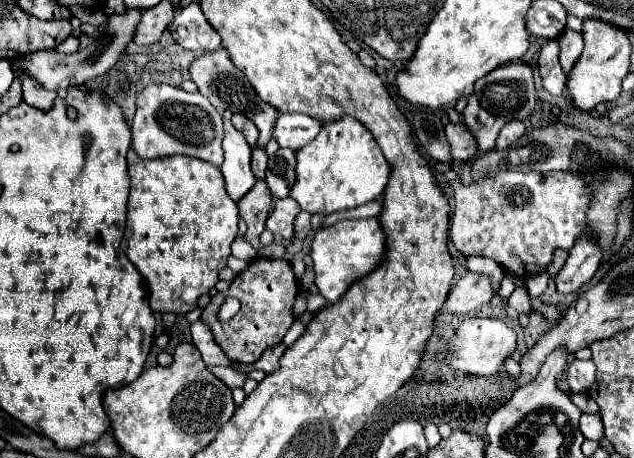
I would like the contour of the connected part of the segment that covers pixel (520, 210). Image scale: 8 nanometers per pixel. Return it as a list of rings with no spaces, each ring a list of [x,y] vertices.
[[[498,171],[498,175],[486,175],[482,181],[468,187],[454,189],[454,215],[450,227],[450,239],[462,255],[490,257],[510,273],[518,277],[530,277],[546,271],[556,249],[570,251],[576,237],[586,225],[586,211],[592,203],[592,181],[586,175],[568,171],[552,173],[522,173],[522,171]]]

